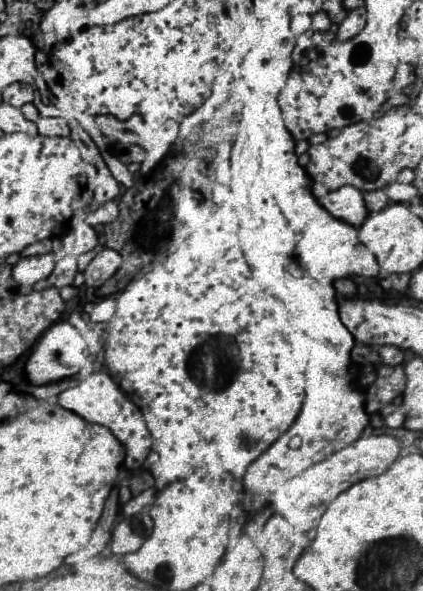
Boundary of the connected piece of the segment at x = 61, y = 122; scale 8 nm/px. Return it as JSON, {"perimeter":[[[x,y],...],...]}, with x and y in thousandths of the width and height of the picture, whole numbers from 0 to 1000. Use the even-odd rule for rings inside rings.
{"perimeter":[[[97,198],[87,215],[92,228],[163,228],[163,212],[149,198]]]}

